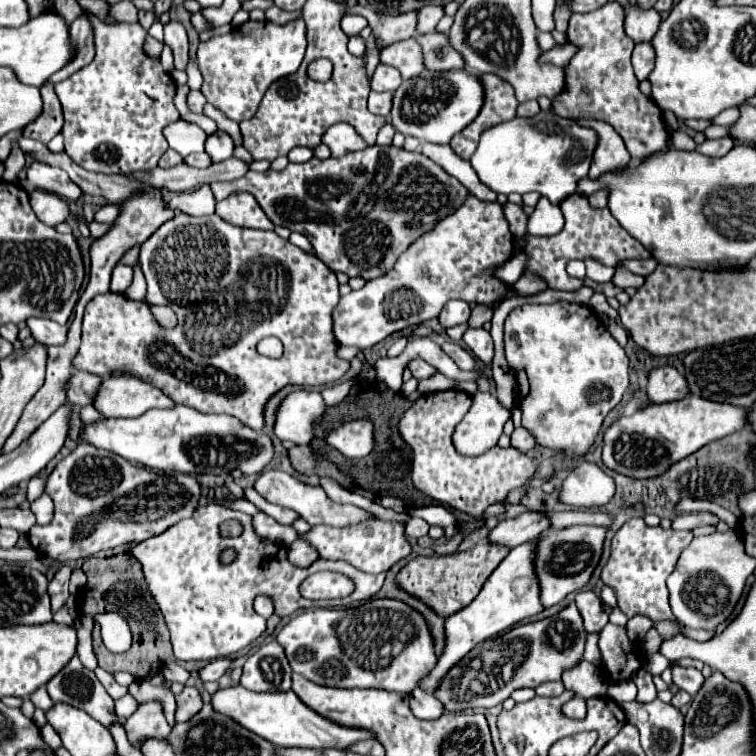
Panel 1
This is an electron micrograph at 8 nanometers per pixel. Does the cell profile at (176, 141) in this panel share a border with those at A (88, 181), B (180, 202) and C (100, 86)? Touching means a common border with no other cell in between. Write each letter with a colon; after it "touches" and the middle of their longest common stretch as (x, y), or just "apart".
A: apart
B: apart
C: touches (164, 134)

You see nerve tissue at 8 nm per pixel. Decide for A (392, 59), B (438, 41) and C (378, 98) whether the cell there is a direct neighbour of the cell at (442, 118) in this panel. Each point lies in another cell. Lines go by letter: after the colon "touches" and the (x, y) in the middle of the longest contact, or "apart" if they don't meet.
A: touches (413, 77)
B: touches (444, 71)
C: touches (391, 105)

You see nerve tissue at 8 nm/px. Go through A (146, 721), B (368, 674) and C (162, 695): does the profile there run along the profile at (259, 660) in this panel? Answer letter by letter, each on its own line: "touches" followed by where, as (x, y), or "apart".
A: apart
B: touches (284, 654)
C: apart

